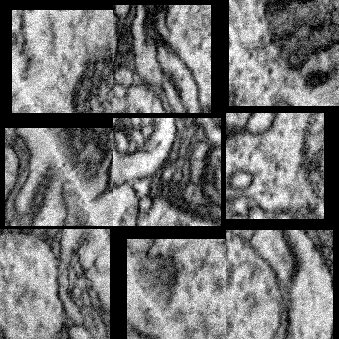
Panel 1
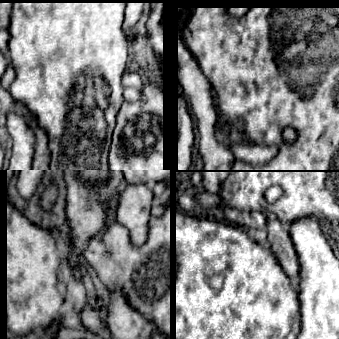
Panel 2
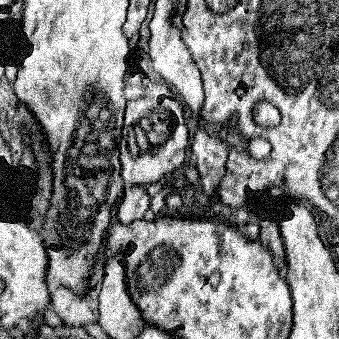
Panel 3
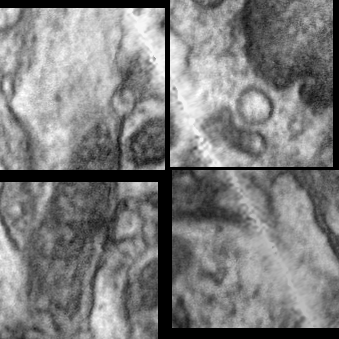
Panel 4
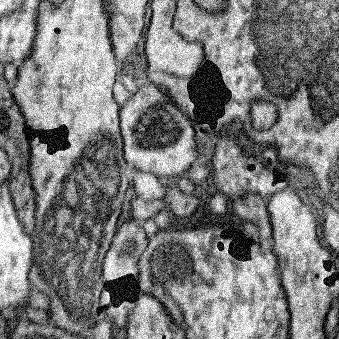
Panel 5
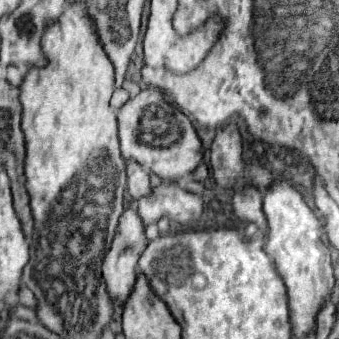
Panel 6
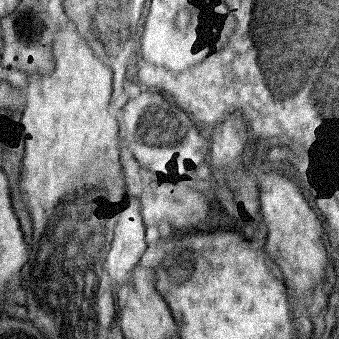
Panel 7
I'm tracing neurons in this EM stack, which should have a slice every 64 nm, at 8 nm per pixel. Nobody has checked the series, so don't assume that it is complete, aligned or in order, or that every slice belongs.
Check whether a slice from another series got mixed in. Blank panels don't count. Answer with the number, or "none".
none

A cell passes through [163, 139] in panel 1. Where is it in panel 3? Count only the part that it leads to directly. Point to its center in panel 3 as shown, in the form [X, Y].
[154, 139]

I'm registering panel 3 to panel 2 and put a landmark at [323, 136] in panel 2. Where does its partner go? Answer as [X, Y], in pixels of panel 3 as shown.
[315, 129]

